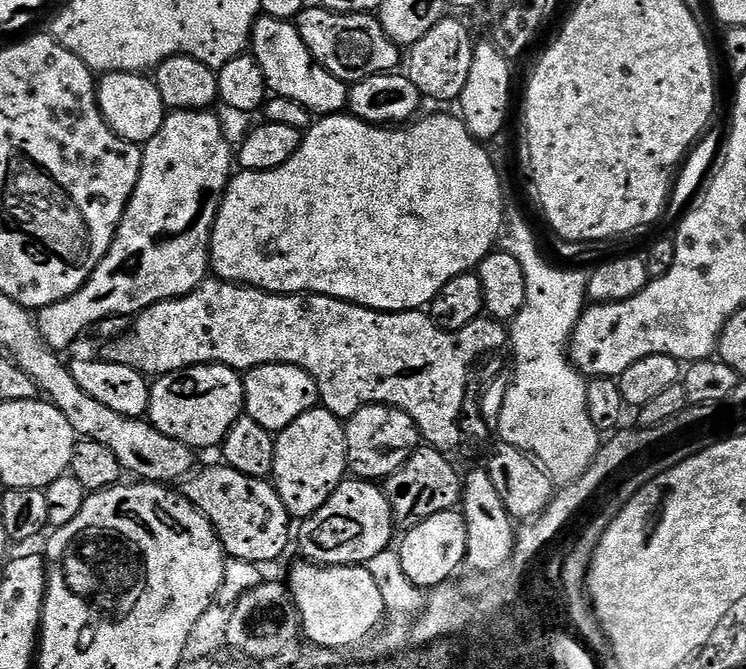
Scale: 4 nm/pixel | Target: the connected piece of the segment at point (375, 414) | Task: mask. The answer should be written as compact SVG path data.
M371 404L347 417L344 424L348 470L353 477L383 482L392 476L421 447L422 437L414 418L388 404Z

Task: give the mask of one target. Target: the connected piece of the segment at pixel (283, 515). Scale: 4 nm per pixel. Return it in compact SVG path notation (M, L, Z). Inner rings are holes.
M227 466L220 468L204 468L200 473L189 475L183 481L182 491L184 497L192 503L214 526L220 541L224 546L224 551L233 560L245 560L248 563L259 566L272 564L288 548L288 539L294 536L294 520L289 516L282 498L276 493L275 483L268 480L250 478L238 470Z

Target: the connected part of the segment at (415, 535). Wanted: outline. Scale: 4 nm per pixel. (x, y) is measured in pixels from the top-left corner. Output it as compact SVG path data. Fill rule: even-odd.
M460 510L434 514L434 518L426 518L426 522L418 522L418 526L407 529L403 533L404 541L398 544L406 576L414 586L431 590L447 585L451 576L465 563L468 555L468 531L464 521L464 513Z

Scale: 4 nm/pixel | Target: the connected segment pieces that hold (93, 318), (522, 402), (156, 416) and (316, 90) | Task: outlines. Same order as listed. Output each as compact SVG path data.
M190 110L182 112L169 111L164 117L158 134L154 134L154 138L150 138L147 144L143 145L142 174L138 178L138 186L134 186L134 194L126 206L124 220L118 226L116 237L110 246L110 250L102 258L102 262L98 262L94 274L74 295L62 302L54 302L50 306L39 309L38 323L40 326L40 336L51 348L63 350L63 348L70 347L87 328L92 328L95 324L100 324L103 320L110 319L111 316L128 316L127 318L132 318L158 302L166 302L167 300L173 300L179 296L190 294L209 275L212 258L212 227L216 221L220 204L224 200L224 191L228 189L228 181L234 175L234 144L228 141L228 136L224 133L224 124L214 113L215 111L212 110L205 110L203 112L191 112Z
M509 207L506 212L506 231L502 236L503 251L518 258L522 275L526 277L526 302L522 310L510 322L510 349L516 355L516 369L510 372L510 383L506 390L506 402L502 402L502 414L498 429L499 439L505 444L527 452L553 481L561 485L573 484L594 462L602 443L601 433L597 432L586 406L588 380L570 359L570 345L576 323L584 313L588 297L587 275L571 272L568 268L555 268L540 253L540 244L532 233L530 225L518 209Z
M194 364L177 372L167 372L151 385L151 389L147 419L162 430L162 434L193 450L223 445L226 434L244 412L241 373L225 364Z
M261 15L252 28L250 55L262 66L269 93L290 98L319 117L339 115L347 109L349 85L334 78L312 57L295 23Z

